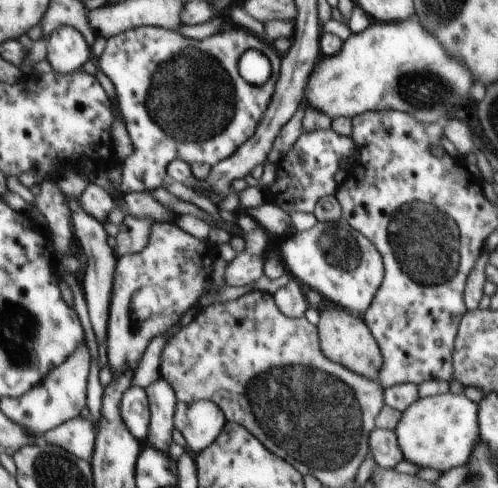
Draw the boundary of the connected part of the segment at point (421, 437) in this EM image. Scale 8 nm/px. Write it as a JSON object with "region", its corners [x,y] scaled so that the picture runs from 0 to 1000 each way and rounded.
{"region":[[[876,807],[841,816],[803,857],[793,879],[811,941],[845,955],[900,967],[934,955],[962,898],[960,832],[930,807]]]}

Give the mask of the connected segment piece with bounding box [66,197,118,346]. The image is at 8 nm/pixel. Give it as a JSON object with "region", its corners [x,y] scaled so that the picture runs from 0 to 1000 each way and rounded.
{"region":[[[135,406],[137,430],[141,430],[143,467],[149,484],[161,496],[161,508],[169,514],[177,545],[169,557],[169,607],[173,625],[177,627],[177,643],[181,648],[181,662],[189,684],[193,684],[193,701],[199,705],[213,705],[215,658],[219,652],[221,607],[225,607],[225,578],[229,578],[229,553],[233,553],[235,529],[229,525],[229,514],[217,502],[215,488],[207,459],[201,451],[185,447],[181,439],[173,439],[161,426],[161,410],[157,406]]]}

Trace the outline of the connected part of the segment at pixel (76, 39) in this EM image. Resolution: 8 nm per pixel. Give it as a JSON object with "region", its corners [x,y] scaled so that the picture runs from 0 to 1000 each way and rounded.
{"region":[[[120,53],[100,70],[92,107],[92,123],[118,152],[161,145],[181,121],[181,94],[173,90],[169,74],[145,53]]]}

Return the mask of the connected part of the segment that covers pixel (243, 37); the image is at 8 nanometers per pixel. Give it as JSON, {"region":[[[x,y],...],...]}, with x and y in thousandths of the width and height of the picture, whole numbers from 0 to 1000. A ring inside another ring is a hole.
{"region":[[[285,53],[241,66],[215,80],[197,135],[221,162],[245,244],[267,299],[267,311],[245,328],[241,389],[247,400],[265,393],[301,393],[327,383],[333,373],[333,340],[361,324],[378,338],[390,332],[432,342],[460,326],[516,275],[518,254],[546,205],[564,139],[564,113],[546,90],[526,82],[498,59],[472,53],[408,82],[369,78],[349,61],[313,53]],[[512,100],[538,119],[544,156],[526,176],[498,172],[478,152],[478,123],[494,102]]]}

